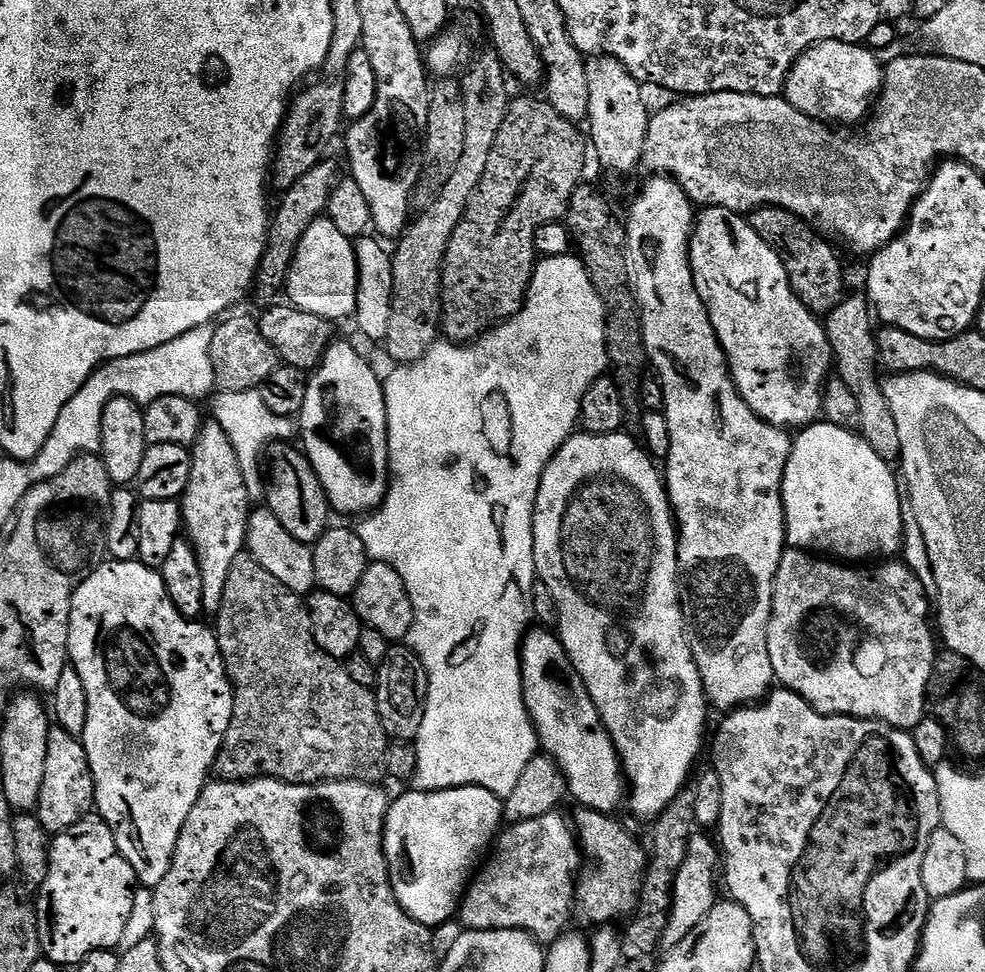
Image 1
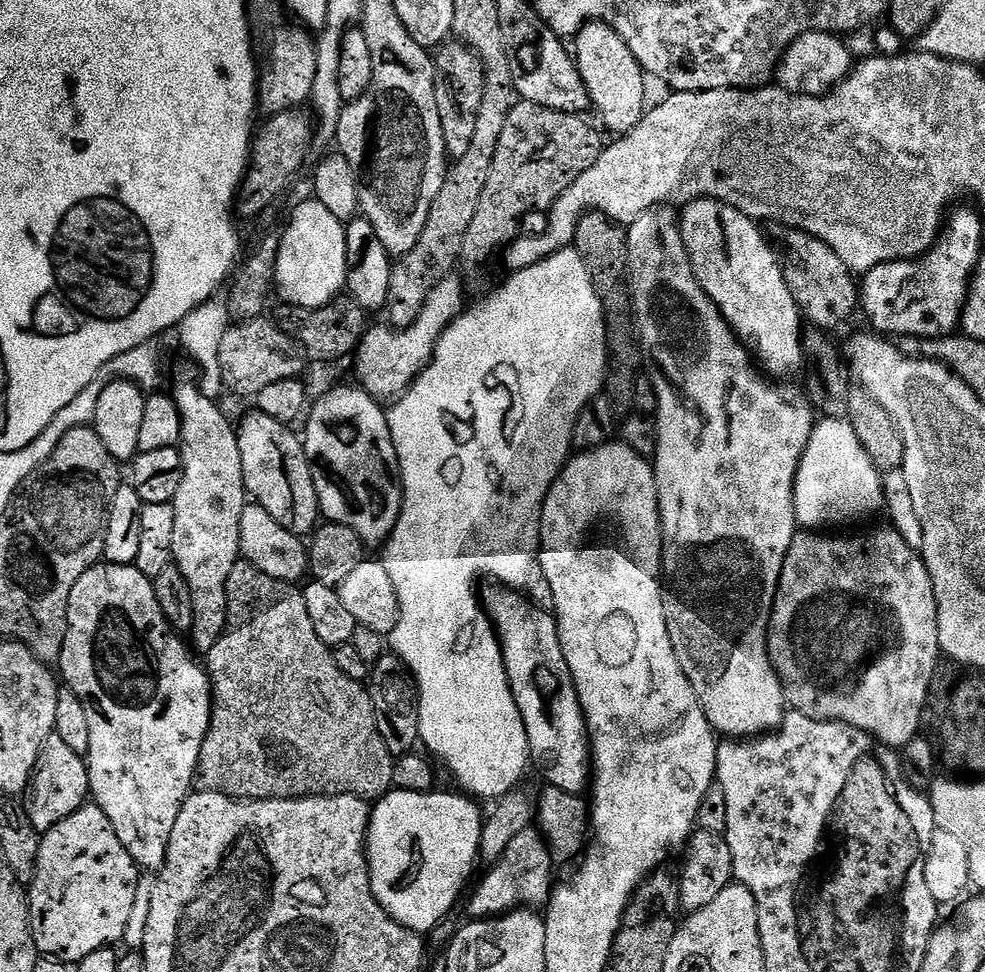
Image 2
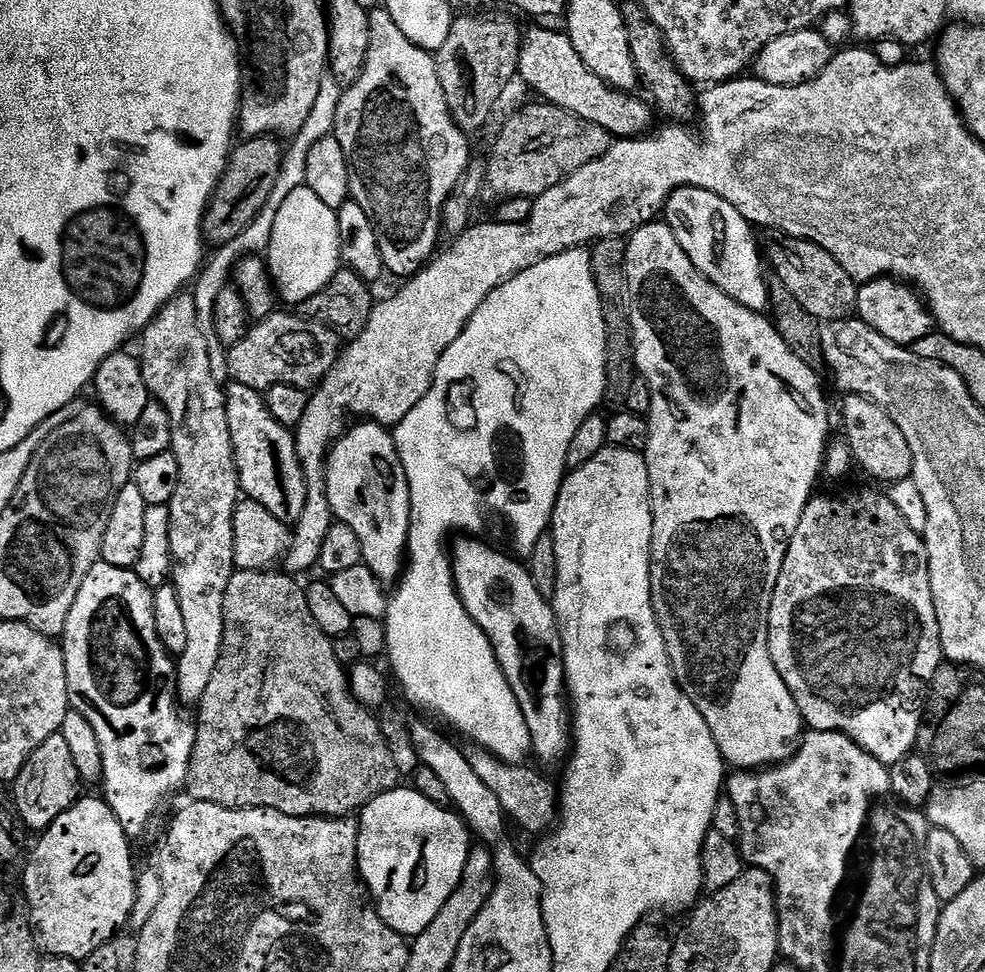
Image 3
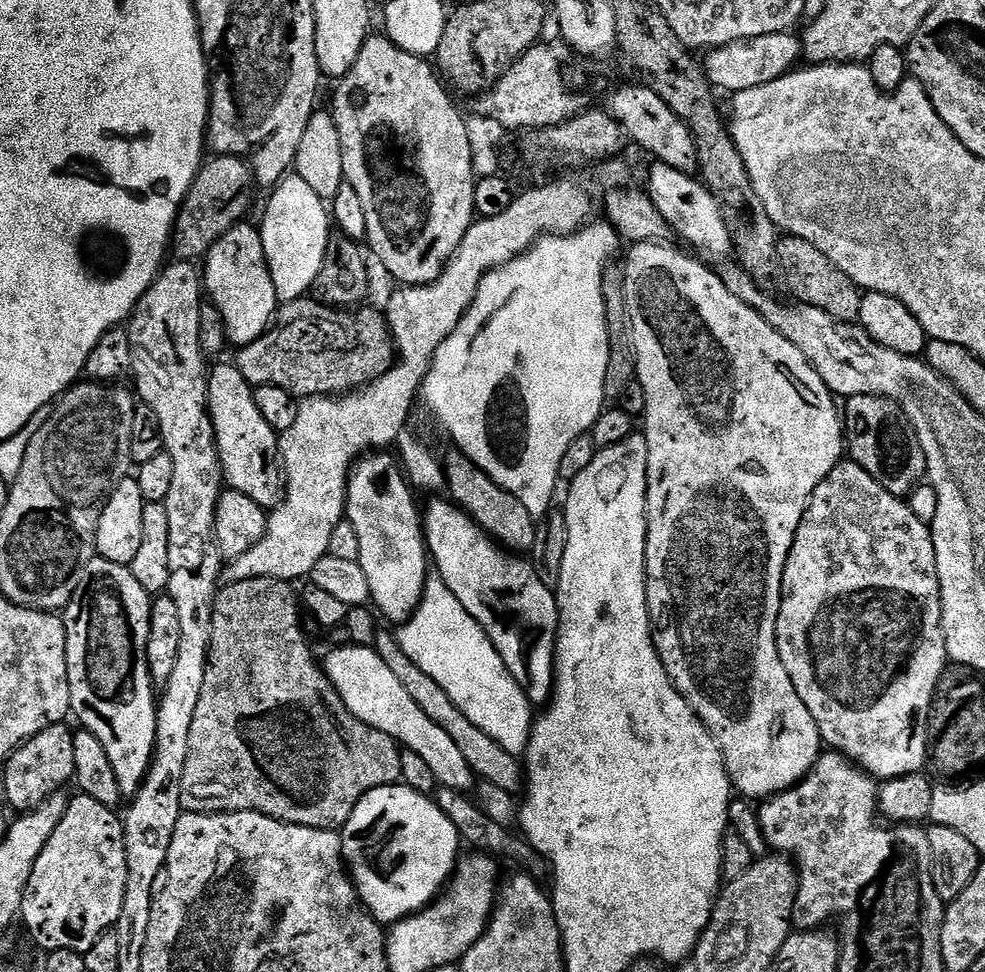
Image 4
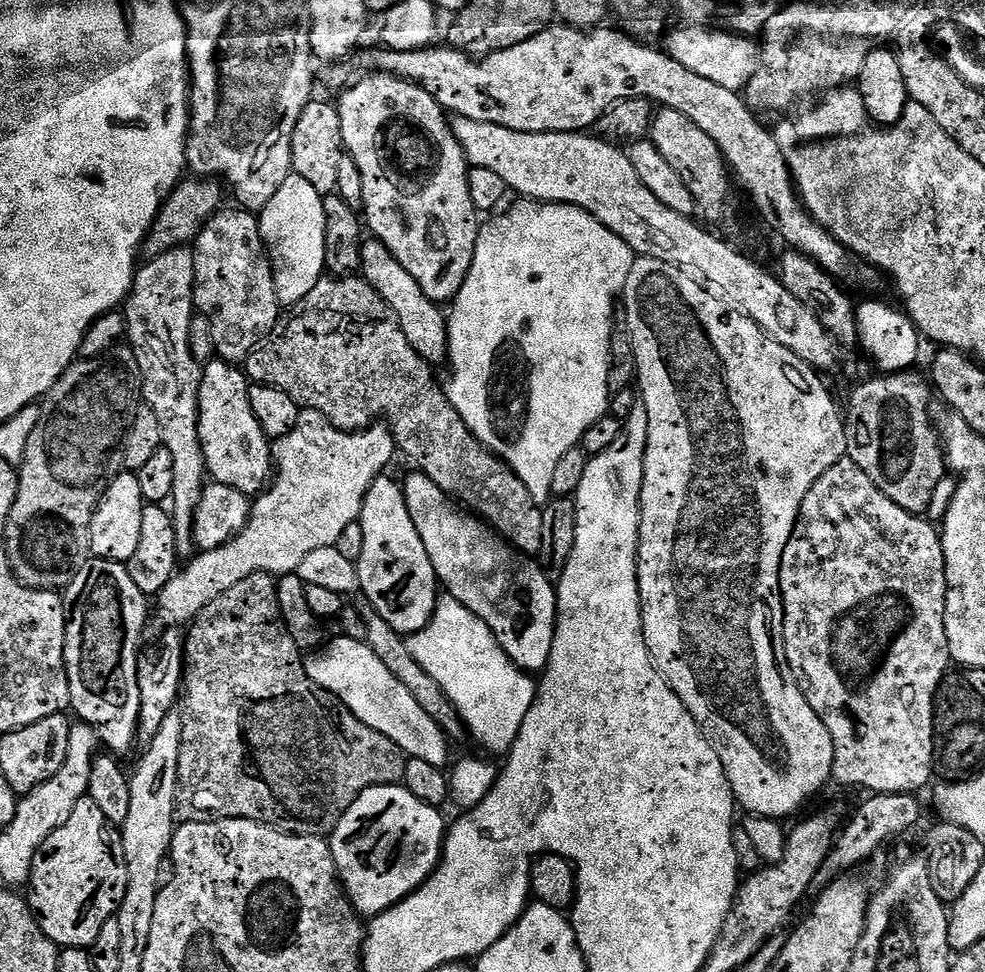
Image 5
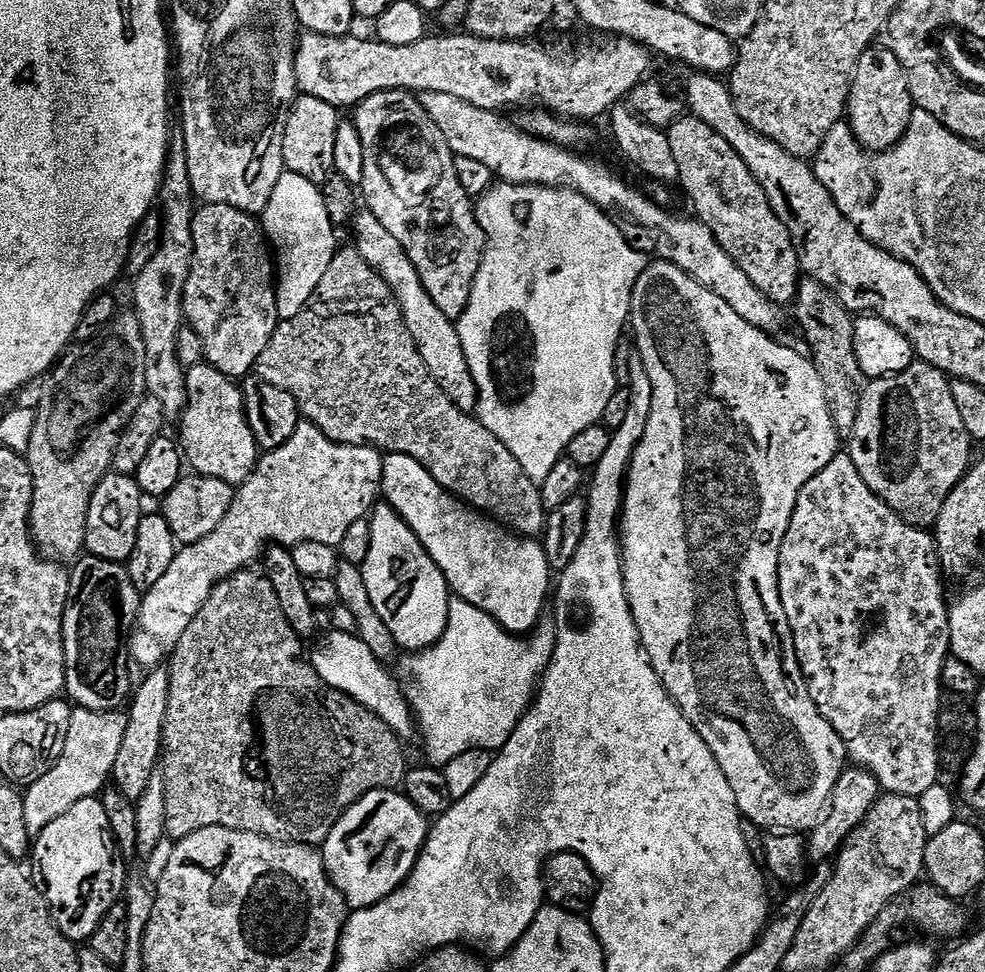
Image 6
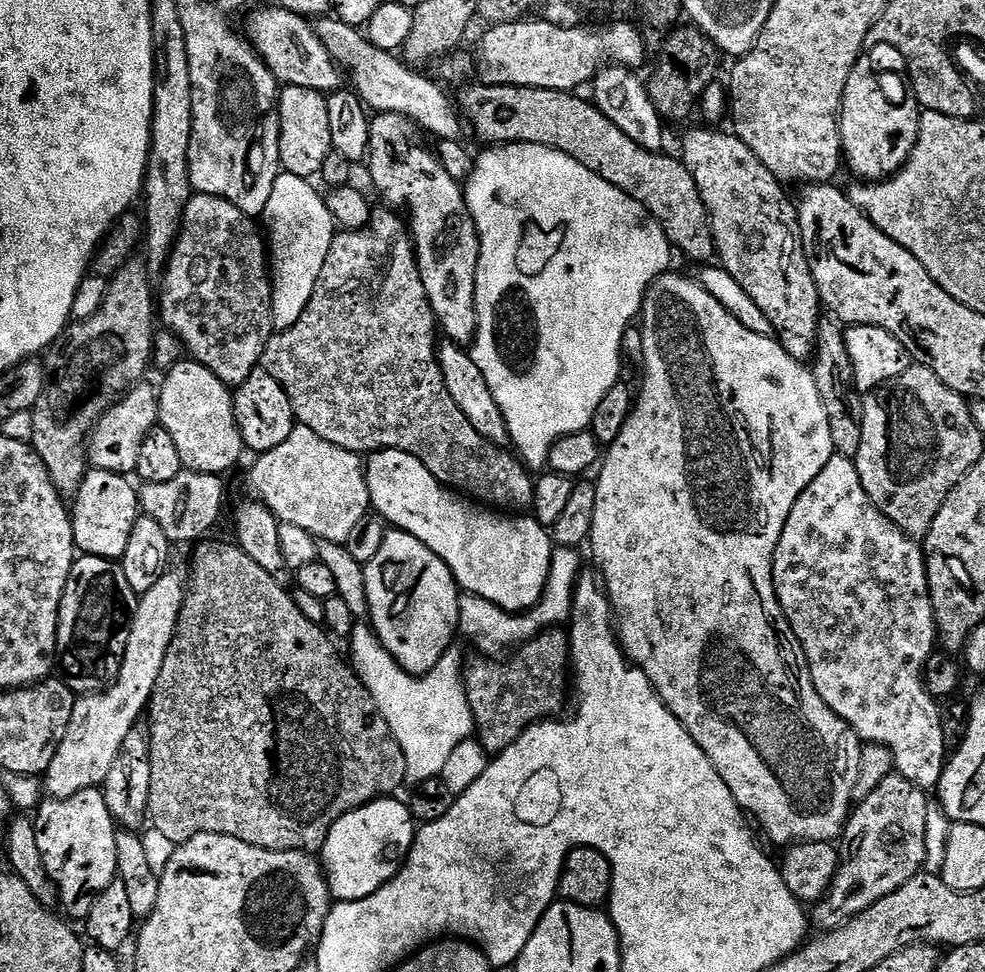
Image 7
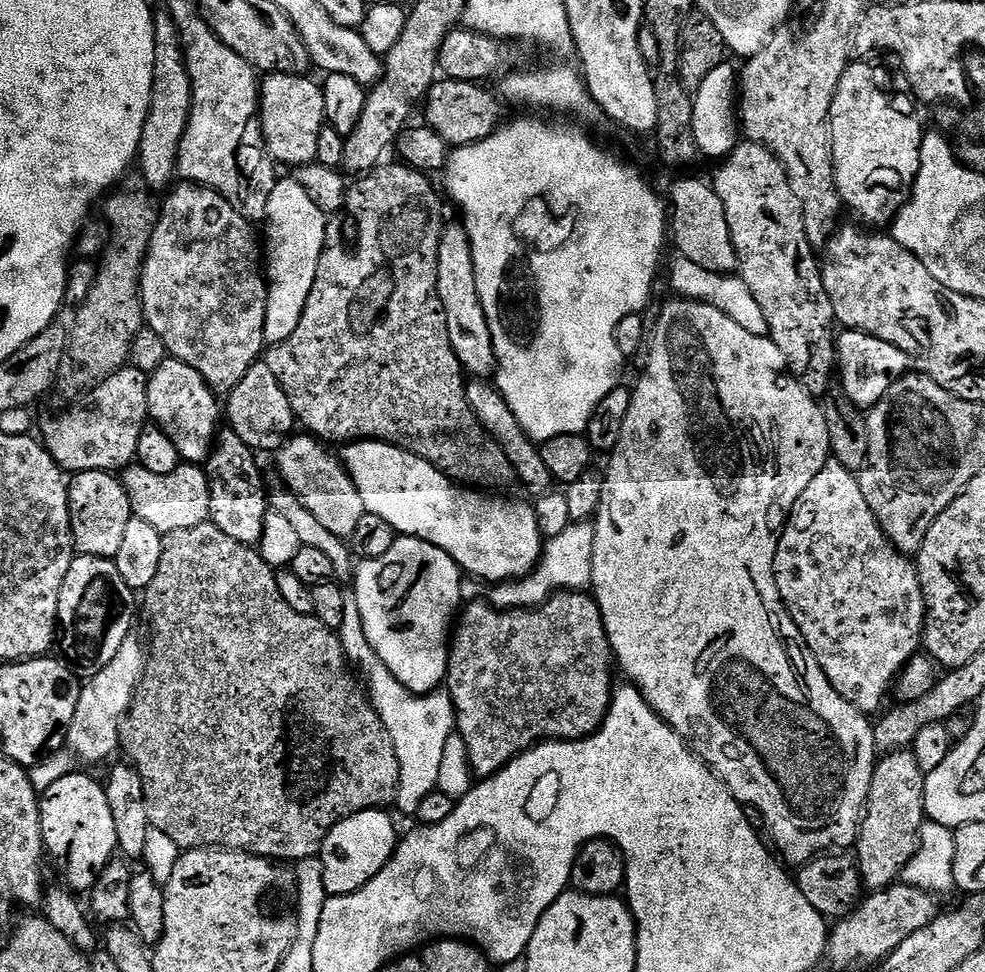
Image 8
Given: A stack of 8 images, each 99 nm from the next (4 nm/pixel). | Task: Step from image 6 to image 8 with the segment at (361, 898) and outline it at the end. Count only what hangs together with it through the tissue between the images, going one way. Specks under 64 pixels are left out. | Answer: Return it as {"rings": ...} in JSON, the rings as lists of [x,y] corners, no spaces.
{"rings":[[[371,808],[338,822],[326,834],[320,848],[319,860],[324,871],[324,890],[328,896],[345,896],[362,890],[378,870],[386,866],[396,853],[398,835],[396,824],[388,817],[387,811]]]}

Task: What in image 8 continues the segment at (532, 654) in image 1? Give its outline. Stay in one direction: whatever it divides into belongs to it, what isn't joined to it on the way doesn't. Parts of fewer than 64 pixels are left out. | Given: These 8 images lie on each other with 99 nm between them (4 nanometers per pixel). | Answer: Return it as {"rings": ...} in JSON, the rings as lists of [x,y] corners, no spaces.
{"rings":[[[365,438],[347,445],[342,455],[344,469],[354,482],[358,494],[362,494],[364,511],[378,514],[378,518],[390,522],[400,536],[417,536],[420,540],[438,546],[465,573],[477,576],[480,580],[489,580],[495,586],[505,582],[523,580],[531,576],[540,562],[542,537],[535,518],[535,510],[531,503],[519,504],[516,500],[499,500],[499,495],[485,494],[468,486],[461,486],[442,474],[430,462],[410,454],[406,450],[396,448],[392,444],[383,444],[380,440]]]}

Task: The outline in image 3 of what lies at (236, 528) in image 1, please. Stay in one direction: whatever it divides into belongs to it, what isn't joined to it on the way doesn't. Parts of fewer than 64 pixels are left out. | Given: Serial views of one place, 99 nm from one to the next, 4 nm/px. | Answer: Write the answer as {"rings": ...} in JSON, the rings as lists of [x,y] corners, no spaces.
{"rings":[[[192,294],[175,296],[152,323],[144,329],[144,377],[149,393],[155,403],[160,404],[170,414],[172,423],[172,447],[170,451],[178,458],[178,490],[168,504],[170,510],[170,550],[172,551],[172,575],[178,590],[178,602],[186,621],[188,642],[186,650],[176,660],[176,694],[181,705],[199,705],[206,686],[218,666],[224,641],[224,599],[226,586],[237,571],[234,562],[234,510],[242,499],[240,479],[234,458],[234,446],[230,442],[230,422],[228,421],[228,397],[221,381],[217,380],[210,366],[208,353],[209,337],[204,336],[205,325],[200,323],[196,309],[196,298]]]}

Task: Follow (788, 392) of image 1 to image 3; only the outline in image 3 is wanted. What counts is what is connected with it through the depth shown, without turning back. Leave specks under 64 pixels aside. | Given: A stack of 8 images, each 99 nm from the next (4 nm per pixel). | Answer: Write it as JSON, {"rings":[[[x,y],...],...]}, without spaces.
{"rings":[[[679,188],[670,194],[662,216],[670,230],[674,230],[674,238],[678,238],[690,262],[694,262],[694,266],[714,282],[718,290],[755,312],[764,312],[769,307],[769,281],[764,280],[766,264],[758,236],[755,236],[757,233],[753,225],[742,218],[734,206],[730,206],[730,202],[718,198],[718,194],[710,194],[710,190]]]}

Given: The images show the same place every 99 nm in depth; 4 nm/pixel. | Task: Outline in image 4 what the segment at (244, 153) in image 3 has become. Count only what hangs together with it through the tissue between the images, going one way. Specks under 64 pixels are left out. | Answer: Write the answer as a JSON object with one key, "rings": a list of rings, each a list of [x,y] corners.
{"rings":[[[213,155],[205,159],[200,165],[200,172],[196,180],[190,186],[188,196],[184,199],[184,205],[176,216],[176,226],[170,241],[170,252],[176,260],[199,261],[207,257],[208,251],[218,242],[228,230],[245,219],[244,216],[252,208],[252,195],[258,192],[256,176],[252,172],[251,163],[242,156],[218,156]]]}

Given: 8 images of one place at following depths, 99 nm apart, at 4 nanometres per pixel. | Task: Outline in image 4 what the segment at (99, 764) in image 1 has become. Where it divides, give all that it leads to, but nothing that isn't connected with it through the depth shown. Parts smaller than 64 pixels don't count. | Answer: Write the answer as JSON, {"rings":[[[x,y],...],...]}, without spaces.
{"rings":[[[97,558],[84,567],[78,590],[74,590],[71,602],[62,612],[66,630],[66,662],[70,674],[71,715],[77,716],[82,728],[101,742],[109,755],[124,798],[135,797],[146,778],[148,767],[152,765],[152,755],[156,749],[158,692],[150,678],[146,658],[152,602],[153,597],[138,586],[138,578],[134,578],[131,567]]]}

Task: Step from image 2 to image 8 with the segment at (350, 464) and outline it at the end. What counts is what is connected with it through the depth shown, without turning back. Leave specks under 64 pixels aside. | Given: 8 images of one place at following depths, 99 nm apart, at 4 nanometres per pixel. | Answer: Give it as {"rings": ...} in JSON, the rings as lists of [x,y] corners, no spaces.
{"rings":[[[400,536],[394,546],[390,546],[390,550],[382,554],[382,558],[365,560],[355,569],[354,591],[368,645],[375,650],[378,658],[382,658],[390,674],[394,674],[394,678],[398,678],[398,682],[402,682],[406,690],[418,696],[435,692],[445,683],[450,633],[462,608],[460,576],[462,577],[462,570],[454,562],[454,558],[450,558],[450,554],[438,550],[438,546],[420,540],[417,536]]]}

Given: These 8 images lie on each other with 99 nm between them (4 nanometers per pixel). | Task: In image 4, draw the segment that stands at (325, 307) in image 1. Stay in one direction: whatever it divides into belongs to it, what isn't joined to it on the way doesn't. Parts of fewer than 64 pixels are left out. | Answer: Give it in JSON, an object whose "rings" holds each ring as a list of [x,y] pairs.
{"rings":[[[289,174],[271,189],[272,197],[264,208],[264,221],[258,227],[262,238],[262,250],[266,250],[266,262],[270,266],[270,278],[274,278],[274,290],[281,305],[305,299],[315,289],[316,279],[326,258],[326,246],[330,235],[330,212],[325,201],[310,190],[307,182],[295,174]]]}

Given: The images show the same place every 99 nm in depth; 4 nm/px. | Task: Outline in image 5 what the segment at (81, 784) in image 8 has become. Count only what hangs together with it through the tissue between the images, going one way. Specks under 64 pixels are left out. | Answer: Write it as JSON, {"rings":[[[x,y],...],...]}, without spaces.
{"rings":[[[86,798],[78,802],[78,806],[74,806],[74,814],[70,814],[70,819],[62,822],[62,826],[58,826],[58,830],[54,830],[54,834],[50,834],[46,842],[42,842],[32,863],[32,873],[26,885],[26,899],[46,938],[53,940],[61,949],[88,950],[91,949],[94,938],[98,938],[106,921],[113,919],[120,911],[127,881],[128,871],[120,832],[102,814],[97,803]]]}

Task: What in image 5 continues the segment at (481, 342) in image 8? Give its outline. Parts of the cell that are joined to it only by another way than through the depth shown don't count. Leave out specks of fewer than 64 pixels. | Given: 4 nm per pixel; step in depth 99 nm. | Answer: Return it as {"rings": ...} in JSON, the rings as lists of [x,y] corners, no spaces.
{"rings":[[[373,71],[371,74],[364,75],[368,76],[362,77],[356,85],[353,83],[339,93],[339,96],[341,96],[340,100],[338,99],[338,107],[342,118],[344,151],[354,158],[354,162],[358,166],[358,172],[362,174],[362,194],[364,195],[362,216],[366,221],[367,231],[375,239],[381,240],[390,250],[390,254],[394,254],[394,258],[398,258],[398,262],[402,262],[406,272],[413,276],[414,282],[418,282],[418,286],[422,286],[422,294],[426,294],[426,298],[430,298],[434,302],[451,302],[455,300],[456,295],[460,293],[466,282],[472,259],[476,253],[476,244],[480,241],[482,227],[481,213],[476,211],[476,206],[470,196],[469,162],[464,157],[464,151],[458,142],[458,138],[452,132],[452,125],[446,115],[446,109],[425,88],[409,80],[391,76],[388,72]]]}

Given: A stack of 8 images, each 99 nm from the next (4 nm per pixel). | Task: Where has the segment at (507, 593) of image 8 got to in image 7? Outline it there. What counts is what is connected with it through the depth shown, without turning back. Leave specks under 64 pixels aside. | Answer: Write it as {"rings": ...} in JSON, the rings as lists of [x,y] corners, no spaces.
{"rings":[[[553,563],[542,598],[527,612],[519,614],[502,610],[494,606],[494,602],[486,602],[486,598],[461,595],[459,635],[473,640],[480,647],[479,651],[484,654],[500,654],[503,653],[500,652],[503,648],[512,650],[519,645],[527,644],[540,633],[555,629],[560,626],[560,623],[563,625],[571,617],[572,595],[576,589],[576,581],[580,579],[581,575],[582,568],[576,564]]]}

